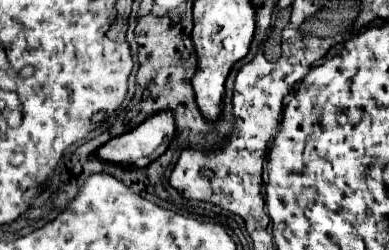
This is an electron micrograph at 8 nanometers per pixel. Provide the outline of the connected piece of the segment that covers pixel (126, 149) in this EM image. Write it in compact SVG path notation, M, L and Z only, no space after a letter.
M170 110L156 112L134 130L112 138L96 154L104 160L112 160L124 166L144 168L166 152L174 134L174 114Z

